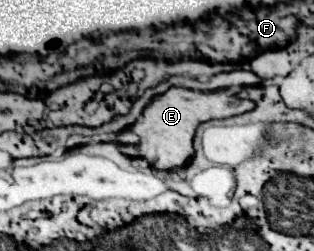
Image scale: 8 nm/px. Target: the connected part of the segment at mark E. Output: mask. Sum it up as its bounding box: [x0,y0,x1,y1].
[128,87,254,169]

